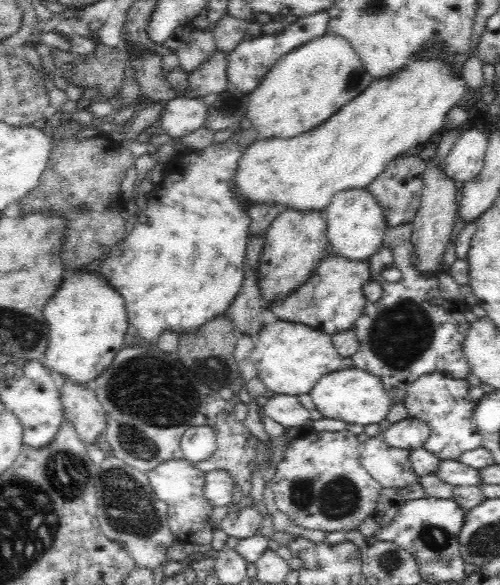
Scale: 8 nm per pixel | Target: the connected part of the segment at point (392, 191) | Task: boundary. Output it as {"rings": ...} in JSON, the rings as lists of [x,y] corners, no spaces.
{"rings":[[[398,156],[382,170],[382,173],[368,185],[368,192],[374,194],[380,206],[383,207],[384,216],[388,226],[397,226],[408,223],[418,213],[422,195],[421,171],[424,171],[426,161],[417,156]]]}

